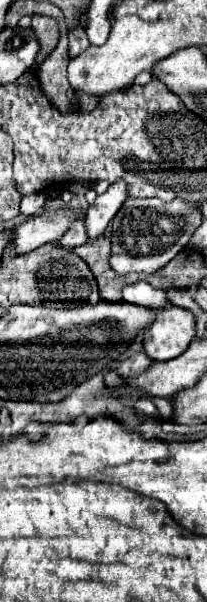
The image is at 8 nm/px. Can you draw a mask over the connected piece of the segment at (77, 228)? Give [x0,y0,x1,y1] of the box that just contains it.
[61,221,89,247]

